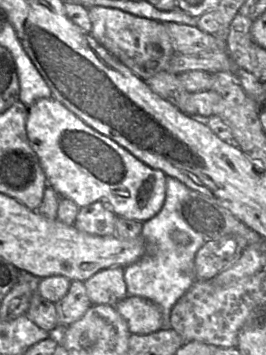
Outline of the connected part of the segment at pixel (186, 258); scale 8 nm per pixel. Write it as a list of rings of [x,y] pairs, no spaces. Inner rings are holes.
[[[166,177],[166,198],[161,210],[149,220],[143,222],[141,236],[147,243],[147,253],[137,262],[124,268],[124,280],[129,296],[138,296],[159,306],[163,328],[171,327],[171,311],[180,297],[195,282],[194,258],[198,250],[207,241],[205,236],[194,230],[181,213],[182,200],[190,193],[187,185],[174,177]],[[172,231],[187,233],[190,243],[179,245],[172,239]]]

